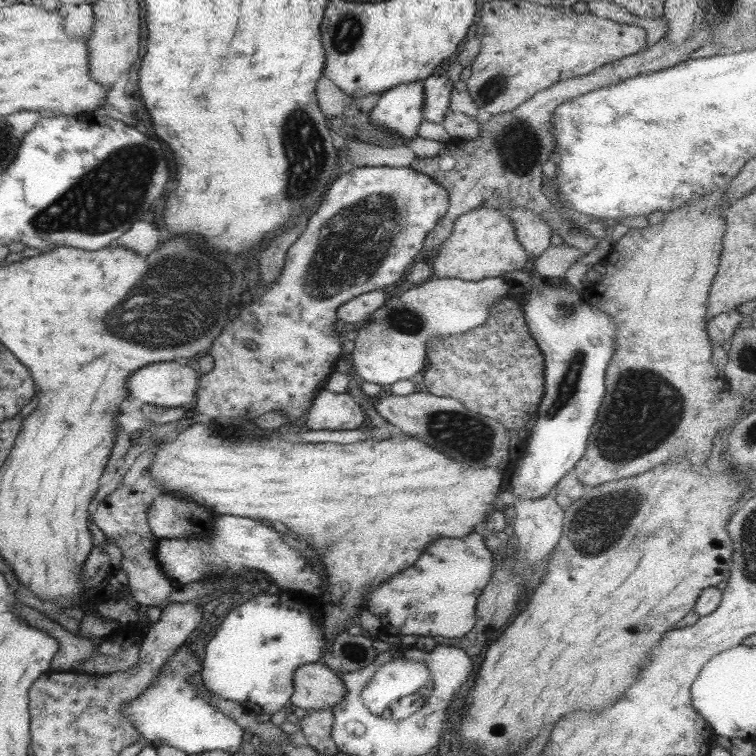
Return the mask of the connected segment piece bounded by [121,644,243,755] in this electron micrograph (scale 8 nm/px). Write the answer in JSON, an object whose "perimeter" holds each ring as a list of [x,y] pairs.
{"perimeter":[[[183,644],[161,665],[155,679],[138,698],[121,705],[121,712],[139,732],[142,743],[153,747],[167,744],[185,754],[223,750],[233,755],[239,750],[243,736],[242,728],[231,717],[221,713],[202,698],[196,686],[188,684],[187,678],[191,674],[199,674],[199,670],[199,658],[193,656]]]}

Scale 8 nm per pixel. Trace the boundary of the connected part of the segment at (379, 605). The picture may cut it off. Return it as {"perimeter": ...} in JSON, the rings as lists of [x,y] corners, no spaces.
{"perimeter":[[[475,531],[469,532],[467,536],[459,537],[459,540],[457,538],[455,540],[451,540],[451,538],[433,540],[413,566],[405,568],[397,576],[391,576],[387,582],[379,584],[368,593],[369,596],[365,595],[365,608],[363,610],[377,616],[381,622],[381,628],[393,636],[417,634],[417,636],[459,638],[459,636],[467,634],[475,623],[477,597],[483,592],[483,588],[490,583],[495,564],[483,541],[483,536]]]}

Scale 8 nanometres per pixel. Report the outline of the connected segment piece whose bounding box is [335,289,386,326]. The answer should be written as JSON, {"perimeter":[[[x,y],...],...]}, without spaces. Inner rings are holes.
{"perimeter":[[[375,289],[365,294],[359,294],[351,300],[347,300],[345,304],[339,304],[339,308],[335,312],[335,318],[340,320],[343,326],[346,323],[362,324],[373,310],[377,310],[386,296],[381,289]]]}

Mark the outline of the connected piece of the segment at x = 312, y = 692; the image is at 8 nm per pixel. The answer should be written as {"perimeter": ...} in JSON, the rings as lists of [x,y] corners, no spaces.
{"perimeter":[[[322,662],[301,664],[291,672],[294,707],[307,710],[332,709],[344,696],[343,681]]]}

